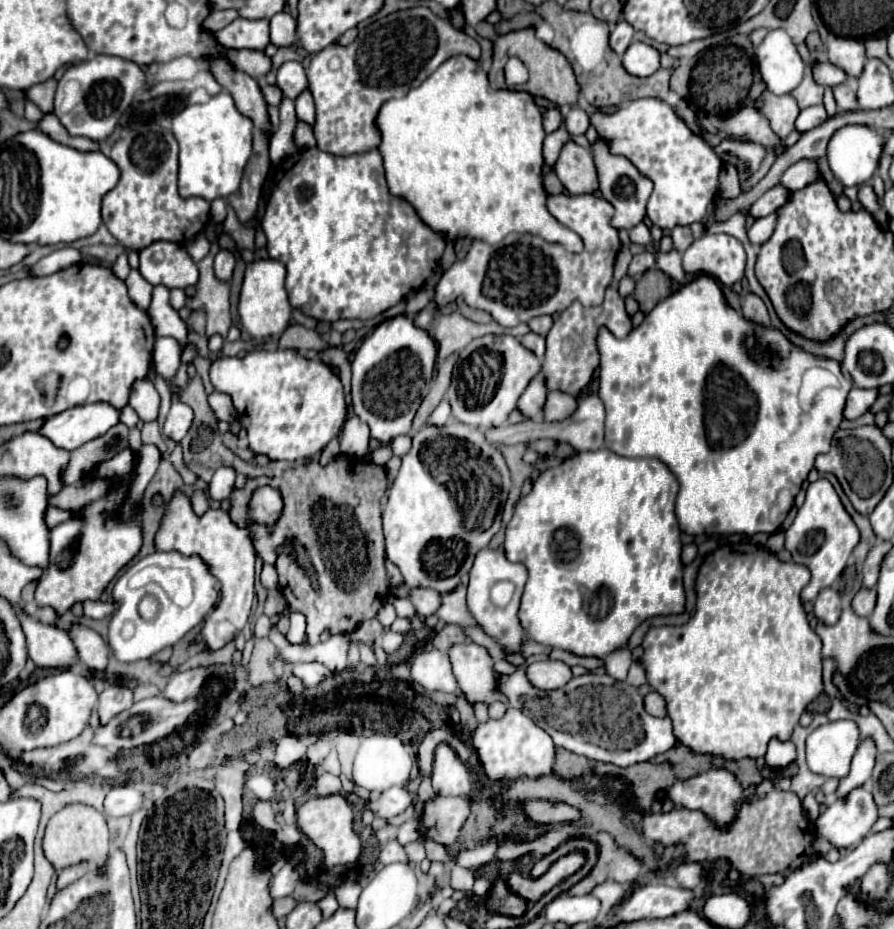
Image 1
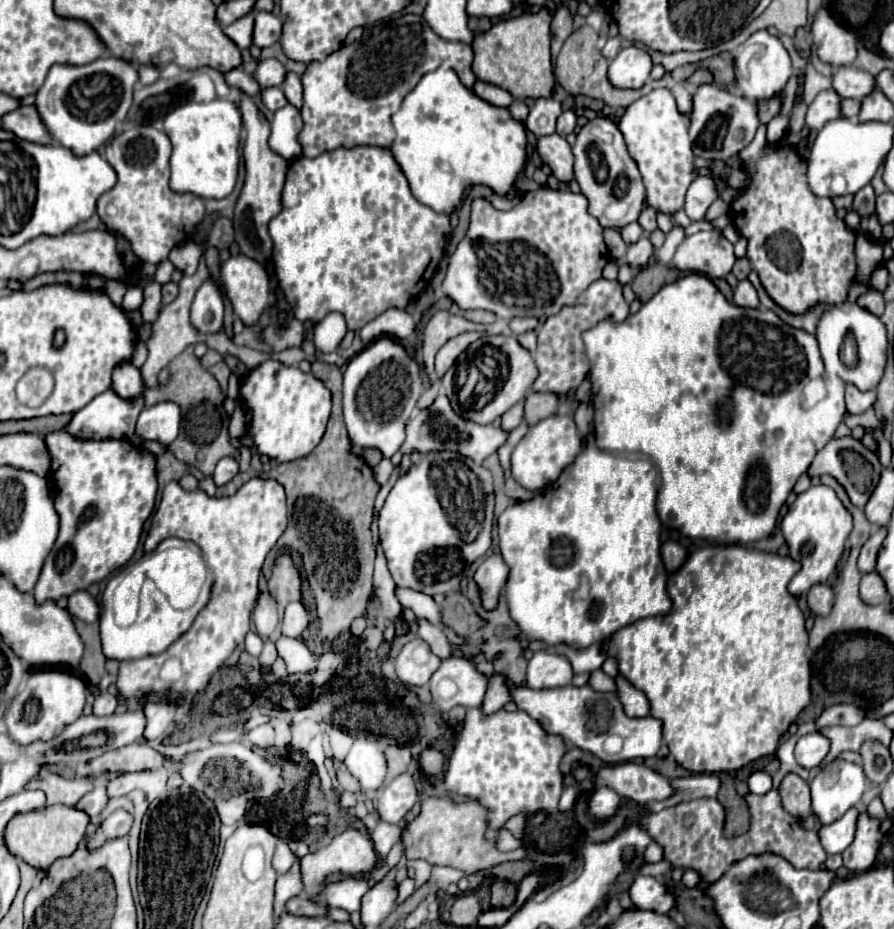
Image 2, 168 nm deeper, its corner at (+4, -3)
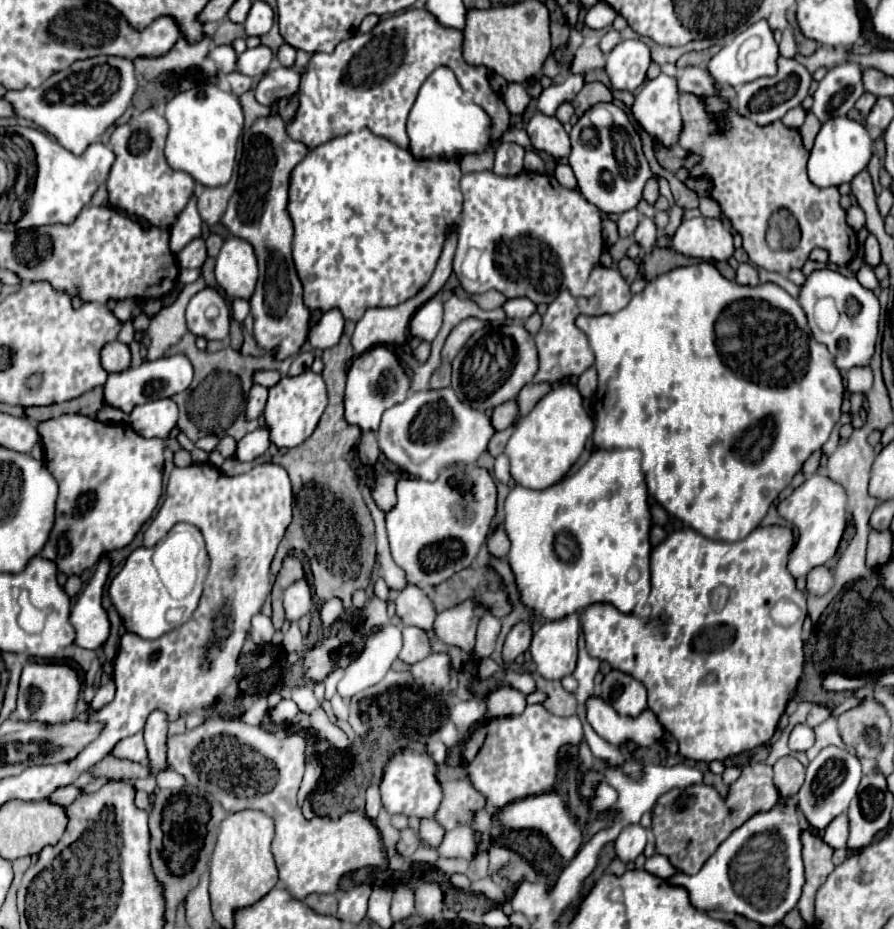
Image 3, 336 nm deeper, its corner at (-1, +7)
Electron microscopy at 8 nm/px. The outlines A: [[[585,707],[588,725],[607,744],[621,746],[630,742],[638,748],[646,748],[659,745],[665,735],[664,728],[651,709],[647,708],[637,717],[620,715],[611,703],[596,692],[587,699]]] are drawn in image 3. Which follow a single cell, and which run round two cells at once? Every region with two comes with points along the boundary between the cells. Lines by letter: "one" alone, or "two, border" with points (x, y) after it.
A: one

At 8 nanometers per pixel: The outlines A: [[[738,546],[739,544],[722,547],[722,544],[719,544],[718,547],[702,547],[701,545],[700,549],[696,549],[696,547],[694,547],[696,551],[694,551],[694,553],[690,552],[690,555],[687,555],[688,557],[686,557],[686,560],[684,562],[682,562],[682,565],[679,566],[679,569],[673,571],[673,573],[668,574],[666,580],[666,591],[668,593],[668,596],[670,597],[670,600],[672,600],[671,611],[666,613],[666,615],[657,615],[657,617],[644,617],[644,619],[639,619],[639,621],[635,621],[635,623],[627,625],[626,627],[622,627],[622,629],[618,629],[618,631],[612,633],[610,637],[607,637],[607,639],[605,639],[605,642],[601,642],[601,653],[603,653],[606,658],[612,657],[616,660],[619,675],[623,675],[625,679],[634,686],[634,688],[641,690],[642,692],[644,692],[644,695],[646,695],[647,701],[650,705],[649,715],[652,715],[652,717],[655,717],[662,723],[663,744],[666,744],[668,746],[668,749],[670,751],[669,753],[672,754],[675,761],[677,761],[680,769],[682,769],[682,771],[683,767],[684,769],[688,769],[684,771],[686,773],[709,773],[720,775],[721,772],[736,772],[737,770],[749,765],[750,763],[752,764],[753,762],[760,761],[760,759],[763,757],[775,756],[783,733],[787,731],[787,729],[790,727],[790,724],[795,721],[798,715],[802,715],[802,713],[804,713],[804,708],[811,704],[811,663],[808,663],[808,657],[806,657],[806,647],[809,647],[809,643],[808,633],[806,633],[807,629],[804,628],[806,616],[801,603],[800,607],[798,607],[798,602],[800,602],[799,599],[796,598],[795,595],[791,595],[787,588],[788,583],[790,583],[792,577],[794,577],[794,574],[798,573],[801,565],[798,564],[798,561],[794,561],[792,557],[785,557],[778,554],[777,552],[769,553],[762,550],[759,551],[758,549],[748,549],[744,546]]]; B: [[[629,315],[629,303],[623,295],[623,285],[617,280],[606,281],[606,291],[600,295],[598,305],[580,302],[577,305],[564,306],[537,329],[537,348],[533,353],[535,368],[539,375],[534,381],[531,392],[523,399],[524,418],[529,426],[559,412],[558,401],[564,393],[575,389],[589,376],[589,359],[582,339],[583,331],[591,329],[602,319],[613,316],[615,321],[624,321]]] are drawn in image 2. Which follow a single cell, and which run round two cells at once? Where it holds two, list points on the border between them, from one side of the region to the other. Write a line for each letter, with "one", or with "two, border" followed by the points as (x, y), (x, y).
A: one
B: two, border (531, 392), (549, 391), (560, 398)

